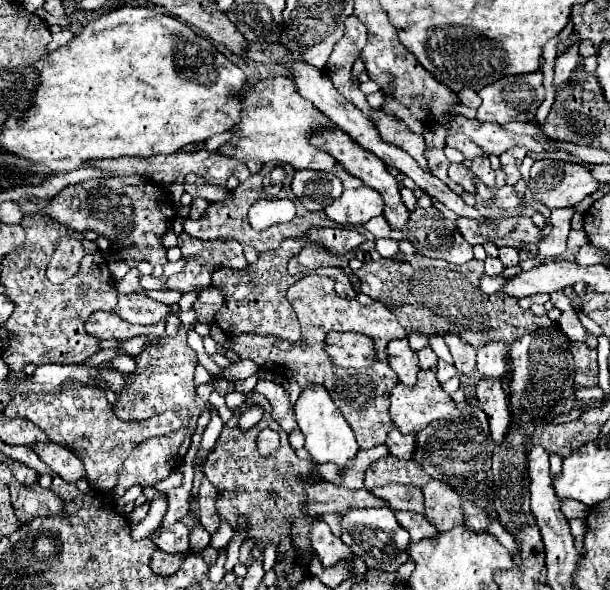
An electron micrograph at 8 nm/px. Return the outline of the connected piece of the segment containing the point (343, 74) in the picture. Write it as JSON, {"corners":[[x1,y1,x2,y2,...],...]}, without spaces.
{"corners":[[348,16,346,22,346,32,340,38,340,42,334,46,334,52,326,64,326,74,330,76,330,80,334,82,336,90,350,100,358,110,362,110,362,114,368,118,372,108,366,102,366,96,360,92,360,88,352,82,352,66,354,60,360,56,364,42,366,42,366,30,364,26,360,26,360,20,356,16]]}

